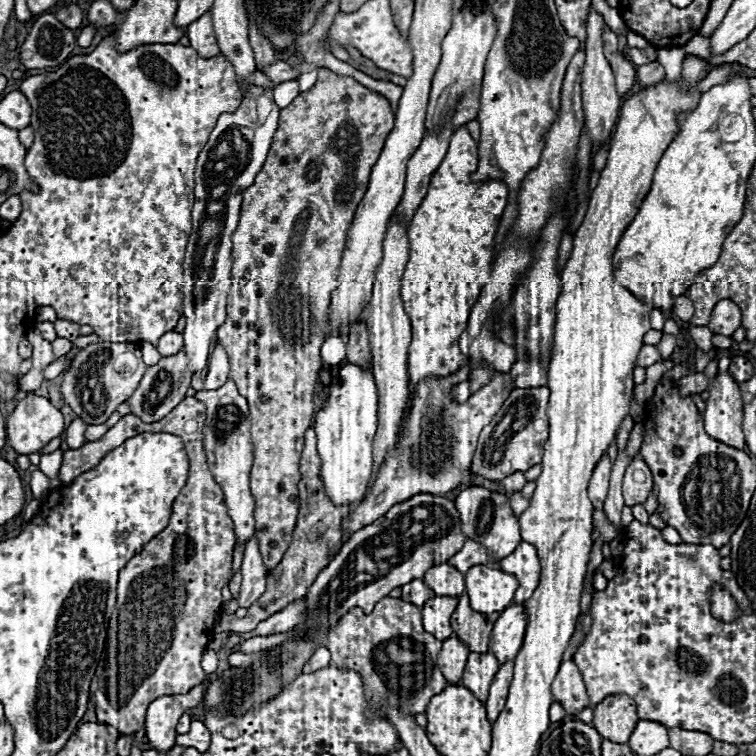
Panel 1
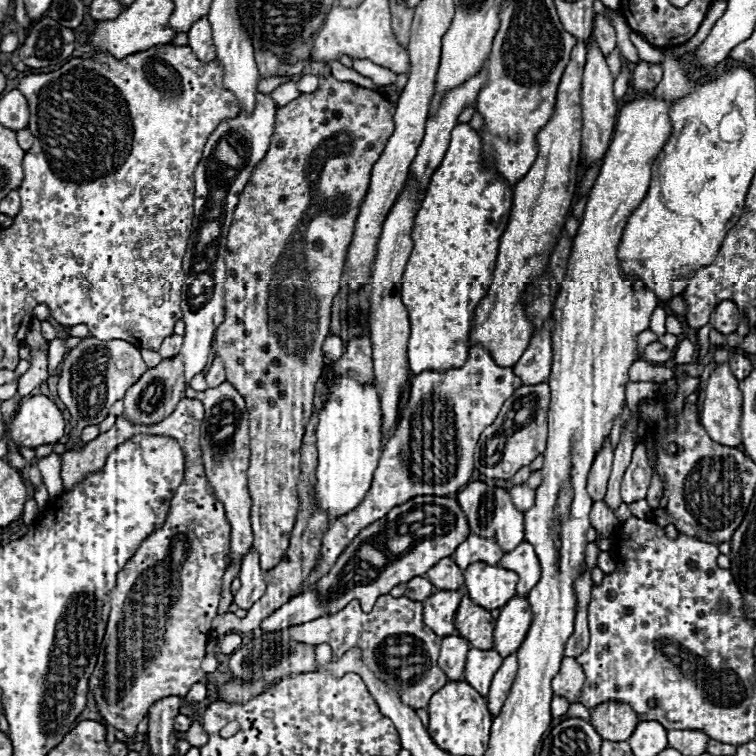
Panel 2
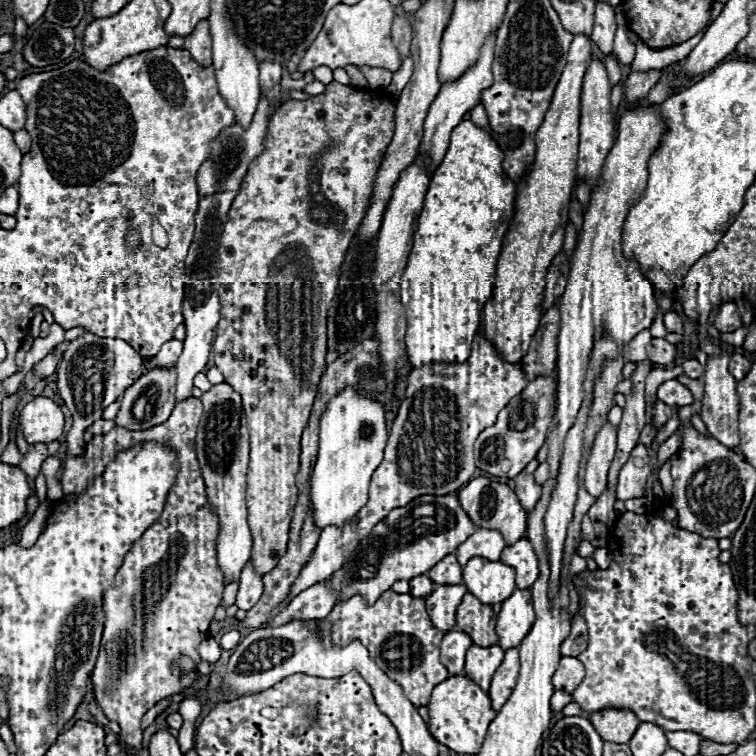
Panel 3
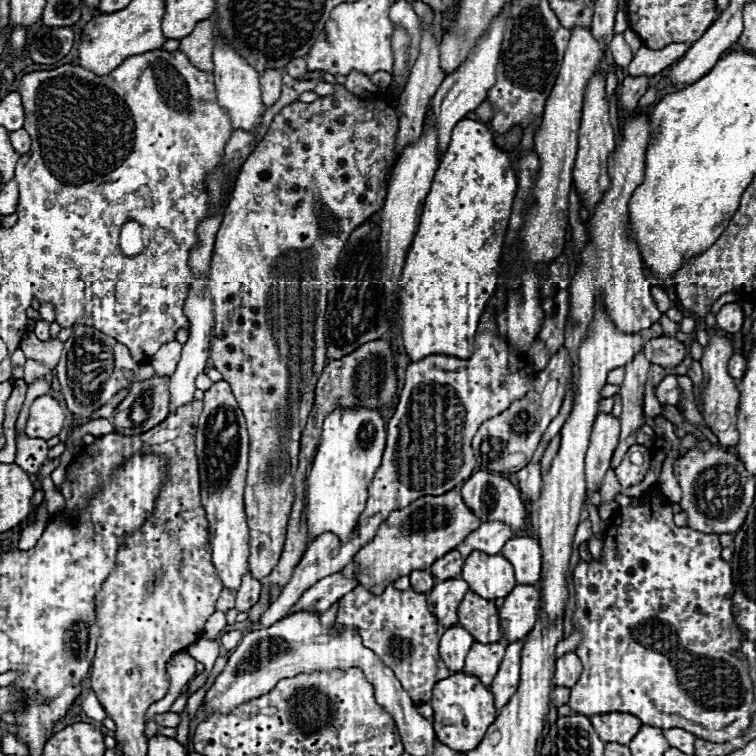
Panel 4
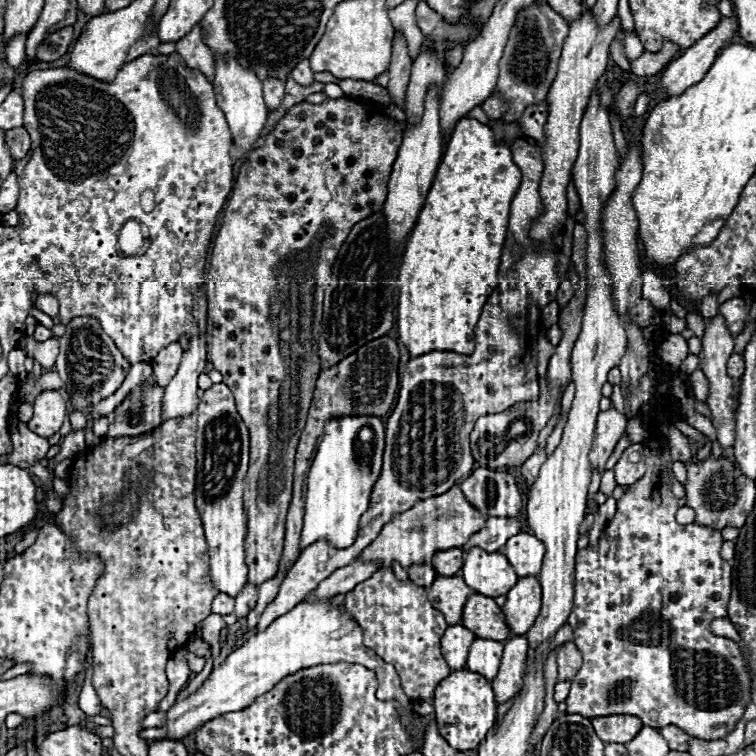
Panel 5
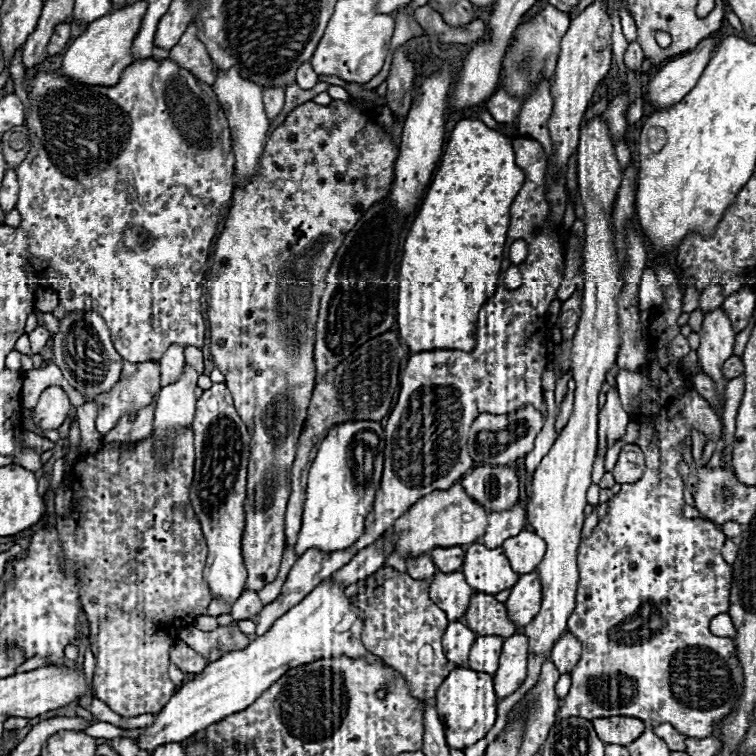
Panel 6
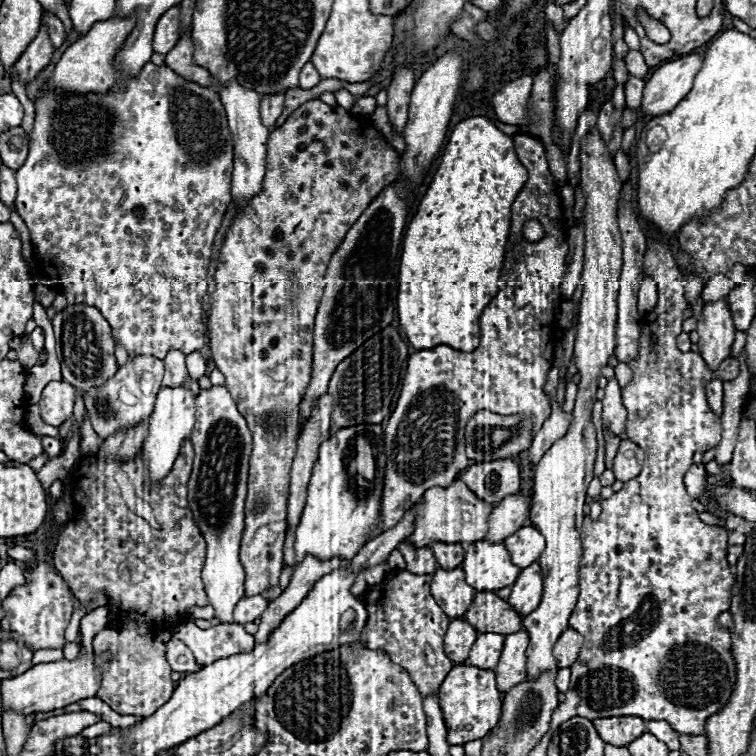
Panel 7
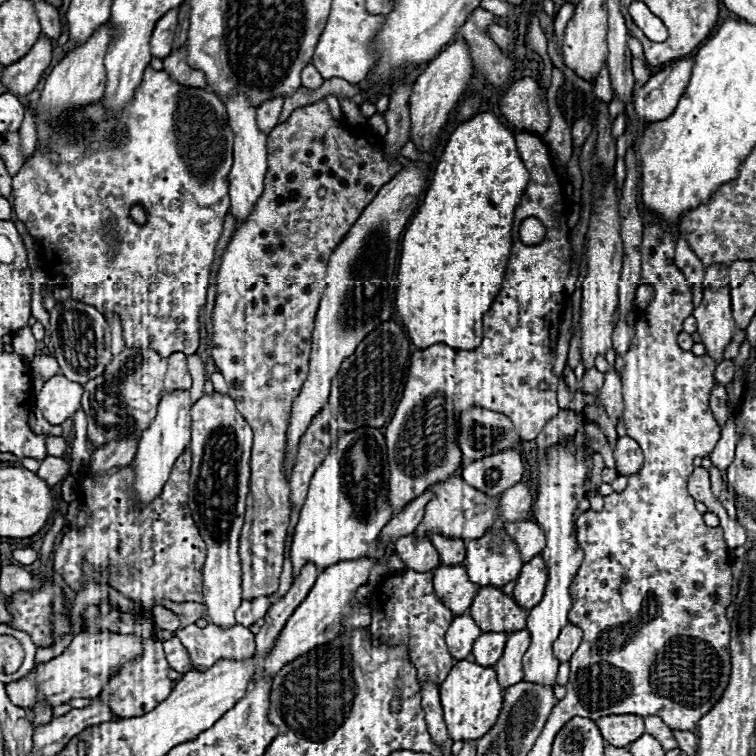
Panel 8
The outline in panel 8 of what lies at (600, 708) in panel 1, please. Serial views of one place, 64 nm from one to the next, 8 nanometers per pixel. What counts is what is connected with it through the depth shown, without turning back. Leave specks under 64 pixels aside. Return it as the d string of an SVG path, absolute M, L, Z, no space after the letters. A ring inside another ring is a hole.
M618 714L618 716L602 716L596 720L602 738L618 748L624 748L642 736L642 718L634 714Z

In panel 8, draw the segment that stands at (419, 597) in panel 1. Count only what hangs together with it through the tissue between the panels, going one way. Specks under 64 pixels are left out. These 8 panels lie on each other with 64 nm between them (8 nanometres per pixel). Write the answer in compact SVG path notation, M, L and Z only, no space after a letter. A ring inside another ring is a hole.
M416 532L400 536L396 540L394 550L410 570L428 572L428 570L440 566L440 556L428 536L418 536Z

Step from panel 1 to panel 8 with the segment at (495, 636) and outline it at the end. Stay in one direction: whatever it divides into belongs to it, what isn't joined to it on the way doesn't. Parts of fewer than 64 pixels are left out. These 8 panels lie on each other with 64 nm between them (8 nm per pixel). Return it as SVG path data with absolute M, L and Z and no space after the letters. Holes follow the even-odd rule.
M534 556L530 562L524 564L520 576L516 578L516 588L512 592L514 600L526 610L534 608L544 596L546 580L548 580L548 568L542 556Z

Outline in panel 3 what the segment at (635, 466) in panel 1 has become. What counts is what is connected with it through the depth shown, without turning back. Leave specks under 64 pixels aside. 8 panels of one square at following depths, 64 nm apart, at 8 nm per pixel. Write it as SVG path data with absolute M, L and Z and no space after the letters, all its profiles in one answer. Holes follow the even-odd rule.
M628 460L618 474L618 488L616 488L616 496L618 500L628 500L628 498L642 498L644 496L644 486L646 486L646 478L650 474L650 464L638 468L634 466L632 460Z

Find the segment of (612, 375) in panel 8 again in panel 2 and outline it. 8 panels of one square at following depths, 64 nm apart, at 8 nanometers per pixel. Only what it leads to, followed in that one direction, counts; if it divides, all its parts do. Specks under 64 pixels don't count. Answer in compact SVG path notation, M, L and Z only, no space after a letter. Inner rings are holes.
M610 436L604 438L602 448L596 452L596 458L592 462L590 474L588 474L588 494L592 500L602 500L606 494L606 482L610 476L610 466L612 466L612 442Z

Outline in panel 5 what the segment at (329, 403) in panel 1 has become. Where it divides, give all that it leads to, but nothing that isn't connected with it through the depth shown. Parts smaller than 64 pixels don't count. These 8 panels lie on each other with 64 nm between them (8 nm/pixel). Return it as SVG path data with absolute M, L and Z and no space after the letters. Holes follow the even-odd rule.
M344 416L328 420L324 438L316 450L308 472L304 528L300 550L314 542L326 540L332 548L348 548L354 544L360 518L368 510L372 488L380 476L384 448L384 426L376 416Z

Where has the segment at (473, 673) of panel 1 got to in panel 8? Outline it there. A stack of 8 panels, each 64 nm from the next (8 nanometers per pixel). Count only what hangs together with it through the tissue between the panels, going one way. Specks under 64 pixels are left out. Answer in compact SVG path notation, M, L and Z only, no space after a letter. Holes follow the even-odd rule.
M482 632L482 636L476 638L472 648L474 662L480 666L494 666L504 652L506 638L508 638L506 632Z

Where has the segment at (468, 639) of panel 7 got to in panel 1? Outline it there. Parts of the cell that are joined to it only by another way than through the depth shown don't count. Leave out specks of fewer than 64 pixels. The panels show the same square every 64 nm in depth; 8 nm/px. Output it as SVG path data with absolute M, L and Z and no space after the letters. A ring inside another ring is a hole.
M450 636L442 642L442 650L438 654L438 668L450 684L458 684L462 680L468 652L468 646L462 644L456 636Z

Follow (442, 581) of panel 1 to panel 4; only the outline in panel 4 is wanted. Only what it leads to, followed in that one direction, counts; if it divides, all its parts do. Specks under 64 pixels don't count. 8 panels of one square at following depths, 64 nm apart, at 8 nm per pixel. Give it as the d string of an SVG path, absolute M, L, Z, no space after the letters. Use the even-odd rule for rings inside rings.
M452 550L448 554L444 554L442 558L438 558L432 566L430 566L430 572L436 580L448 580L448 578L454 578L460 574L460 568L464 566L464 558L460 556L458 550Z

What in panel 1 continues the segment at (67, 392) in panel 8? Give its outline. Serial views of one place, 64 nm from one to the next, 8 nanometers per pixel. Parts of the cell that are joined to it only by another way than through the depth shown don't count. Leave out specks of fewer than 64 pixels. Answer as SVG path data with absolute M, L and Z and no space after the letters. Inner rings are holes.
M28 394L6 420L6 434L18 454L42 450L64 432L62 412L44 396Z

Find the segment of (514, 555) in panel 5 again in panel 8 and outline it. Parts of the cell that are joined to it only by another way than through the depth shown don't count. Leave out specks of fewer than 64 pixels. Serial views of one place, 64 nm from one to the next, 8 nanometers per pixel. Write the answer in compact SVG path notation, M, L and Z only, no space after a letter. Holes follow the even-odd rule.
M518 520L518 522L506 522L506 532L514 538L514 542L520 548L522 560L528 562L534 556L538 556L544 546L546 546L546 538L544 532L540 530L540 526L532 520Z

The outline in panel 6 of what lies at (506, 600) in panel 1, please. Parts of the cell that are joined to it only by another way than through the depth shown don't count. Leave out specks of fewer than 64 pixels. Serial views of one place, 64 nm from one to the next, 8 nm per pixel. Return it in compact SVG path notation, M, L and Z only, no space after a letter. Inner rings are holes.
M470 544L466 548L462 572L466 582L476 592L484 594L498 594L508 590L520 578L512 570L502 548L486 548L484 544Z

